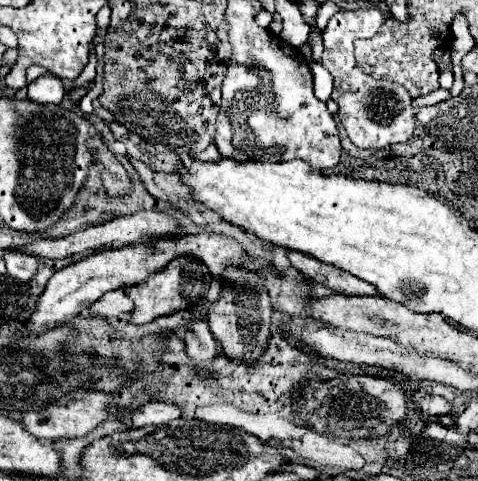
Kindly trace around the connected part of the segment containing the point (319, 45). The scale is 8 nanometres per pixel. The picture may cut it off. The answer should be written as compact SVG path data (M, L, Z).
M310 32L308 41L311 44L312 47L312 57L313 60L317 63L320 63L321 61L321 55L323 53L324 47L323 47L323 40L320 33L317 32Z

